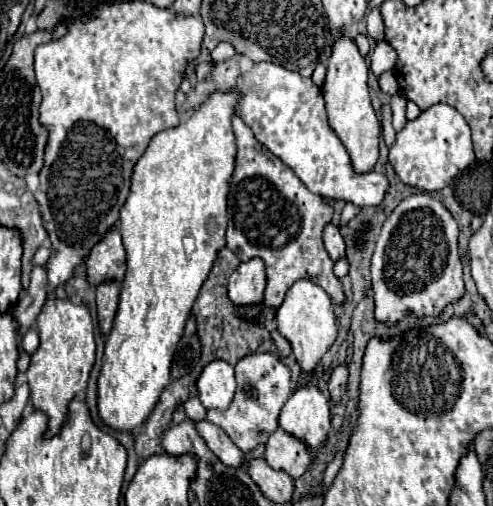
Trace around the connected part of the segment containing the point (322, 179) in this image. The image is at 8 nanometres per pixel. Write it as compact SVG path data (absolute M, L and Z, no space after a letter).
M256 63L238 79L240 117L254 131L256 139L280 157L312 191L326 199L344 199L358 207L380 205L388 193L388 179L382 173L356 173L350 157L328 125L322 89L312 79L292 73L274 63Z

